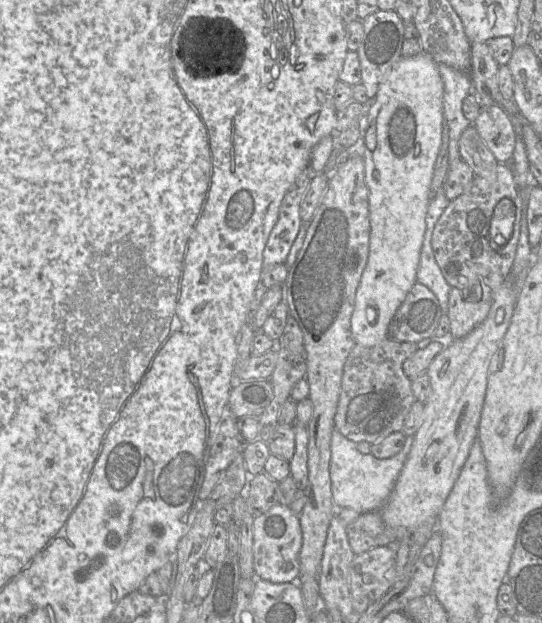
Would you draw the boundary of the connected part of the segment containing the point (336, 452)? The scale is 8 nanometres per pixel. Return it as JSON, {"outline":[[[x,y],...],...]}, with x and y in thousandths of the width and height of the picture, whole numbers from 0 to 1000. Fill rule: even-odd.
{"outline":[[[618,687],[611,700],[609,769],[613,798],[620,817],[648,815],[662,823],[672,823],[699,819],[707,814],[727,785],[731,772],[758,722],[762,706],[764,700],[749,700],[747,713],[734,729],[714,737],[697,737],[686,727],[666,727],[659,721],[657,709],[644,706]]]}

